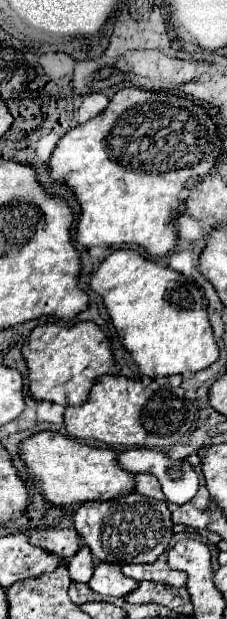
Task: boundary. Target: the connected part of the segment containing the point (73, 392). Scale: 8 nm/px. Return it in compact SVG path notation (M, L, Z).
M48 322L36 326L22 346L22 356L30 370L30 394L36 400L50 400L64 406L82 404L96 380L104 374L110 374L114 366L110 342L102 328L94 322Z

